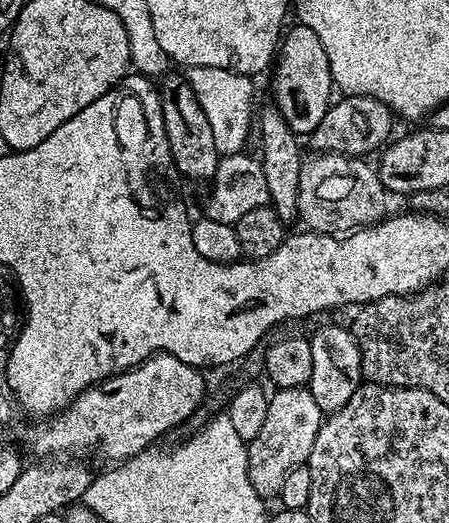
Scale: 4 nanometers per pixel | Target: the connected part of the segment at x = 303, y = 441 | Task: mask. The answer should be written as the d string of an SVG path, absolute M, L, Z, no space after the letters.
M281 387L268 398L268 409L265 421L262 422L261 431L247 443L247 468L249 469L249 481L253 483L253 489L264 497L278 497L281 493L281 484L285 477L293 473L293 469L306 464L309 453L313 449L313 441L319 432L319 426L323 424L325 414L313 401L313 395L307 387Z

